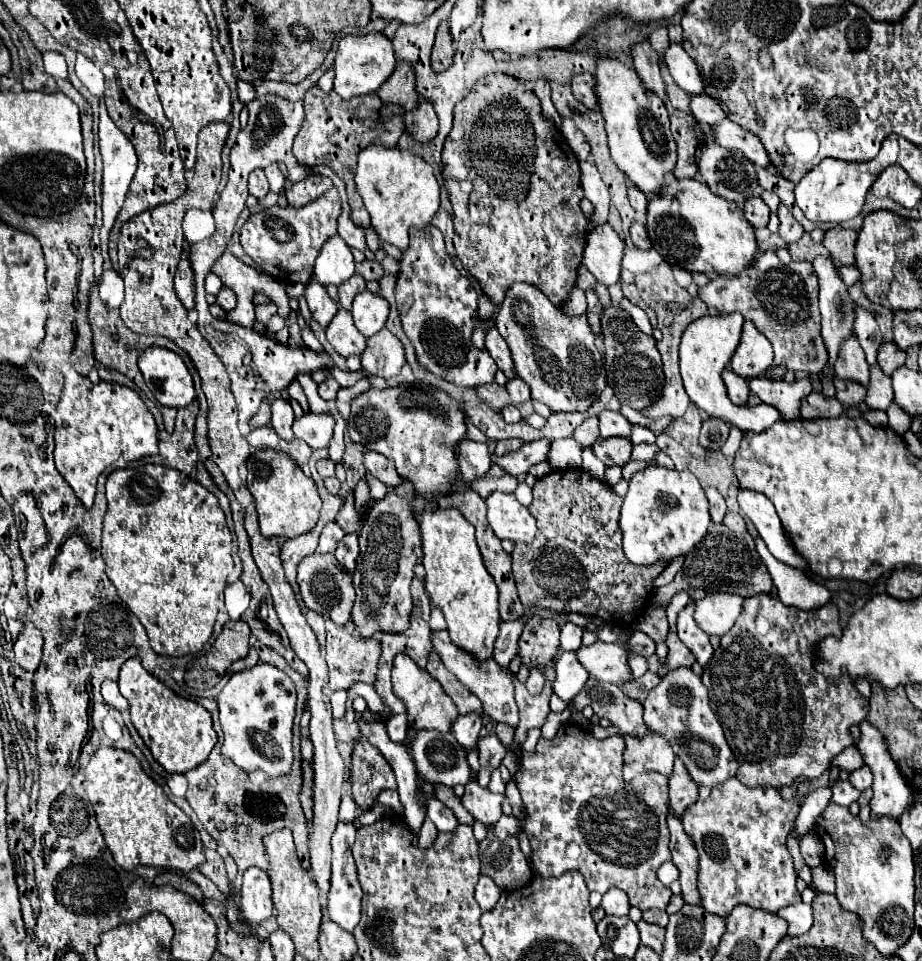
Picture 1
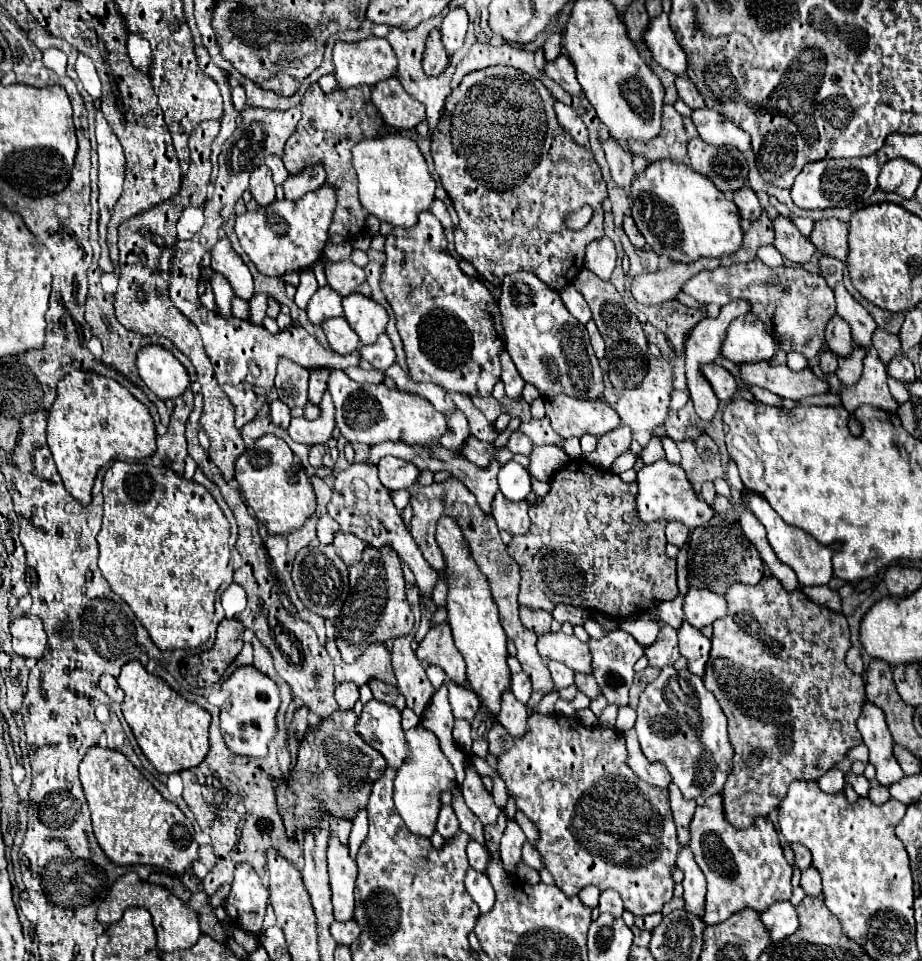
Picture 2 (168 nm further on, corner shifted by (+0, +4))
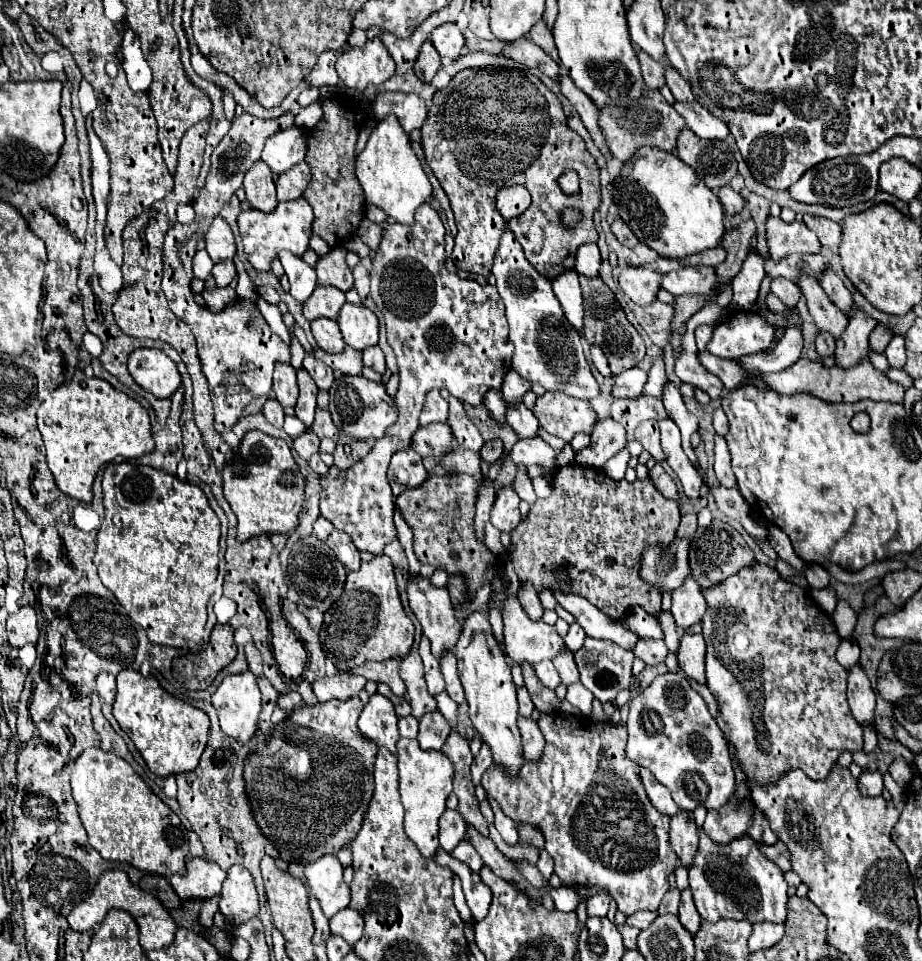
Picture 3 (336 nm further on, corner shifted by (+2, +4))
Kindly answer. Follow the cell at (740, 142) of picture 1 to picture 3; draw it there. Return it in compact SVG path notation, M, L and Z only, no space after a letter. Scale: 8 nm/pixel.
M676 101L674 109L684 117L686 127L690 127L702 139L722 139L730 135L726 123L716 119L712 113L708 113L698 101L692 101L692 103Z

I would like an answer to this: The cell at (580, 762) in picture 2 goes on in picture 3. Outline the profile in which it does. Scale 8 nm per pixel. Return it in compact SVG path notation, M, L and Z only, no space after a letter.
M540 715L540 721L538 721L538 727L540 731L544 733L546 737L546 747L544 747L544 755L538 763L532 763L532 761L524 761L522 765L522 771L520 771L520 777L516 781L508 779L502 769L498 767L490 767L484 777L482 777L482 787L486 789L486 793L496 799L502 807L502 811L508 815L508 817L520 817L522 823L530 823L530 825L536 825L544 839L546 839L546 851L552 855L556 867L556 875L562 879L564 885L600 885L600 887L606 887L612 897L616 899L616 905L618 905L618 911L622 911L624 915L632 915L640 909L644 911L656 911L658 905L660 905L660 899L664 897L664 893L670 889L668 885L668 875L672 873L672 869L678 865L678 859L674 853L670 853L670 845L668 845L668 823L670 823L670 817L662 815L660 811L656 811L642 787L642 779L640 779L640 767L630 761L624 753L624 747L626 747L626 727L624 725L614 725L614 723L600 723L600 721L594 721L590 717L576 717L576 719L566 719L562 715Z

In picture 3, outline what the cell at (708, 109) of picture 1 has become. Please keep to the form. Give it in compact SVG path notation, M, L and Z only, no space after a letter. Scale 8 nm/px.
M666 65L664 79L666 79L666 85L670 87L670 91L672 91L672 95L674 95L676 101L686 101L686 103L694 101L694 95L692 95L692 89L690 89L688 81L684 81L674 67Z

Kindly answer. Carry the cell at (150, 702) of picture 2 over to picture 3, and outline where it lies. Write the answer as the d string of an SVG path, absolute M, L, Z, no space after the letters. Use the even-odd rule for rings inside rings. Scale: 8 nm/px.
M134 669L120 671L116 677L116 699L112 705L112 715L134 741L148 769L160 777L192 771L208 743L208 715L168 695L154 677L142 677ZM152 721L156 723L154 729ZM156 735L160 735L160 743L156 743Z

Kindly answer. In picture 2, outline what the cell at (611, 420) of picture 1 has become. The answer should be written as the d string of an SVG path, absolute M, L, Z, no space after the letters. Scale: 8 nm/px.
M566 395L546 399L546 417L552 429L560 437L582 437L582 435L604 435L620 427L616 411L602 401L580 401Z

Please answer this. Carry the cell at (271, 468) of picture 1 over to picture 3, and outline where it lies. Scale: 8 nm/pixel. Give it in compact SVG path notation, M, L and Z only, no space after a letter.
M262 431L246 433L222 471L224 497L238 519L236 539L244 543L264 533L292 533L304 505L304 483L304 475L284 439L274 439Z

